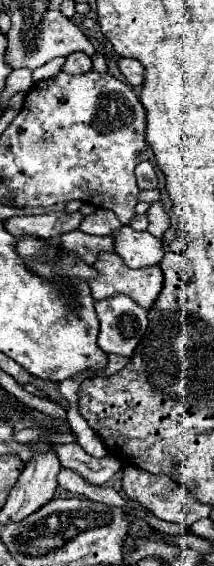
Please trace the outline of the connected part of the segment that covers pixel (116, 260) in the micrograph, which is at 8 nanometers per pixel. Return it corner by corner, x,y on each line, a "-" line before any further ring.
102,253
92,267
96,269
98,277
88,281
88,285
96,301
106,299
114,293
124,293
140,307
150,309
164,283
158,265
144,269
130,269
116,253

